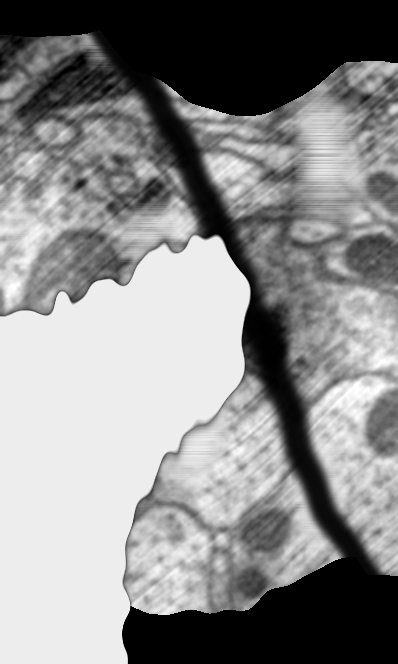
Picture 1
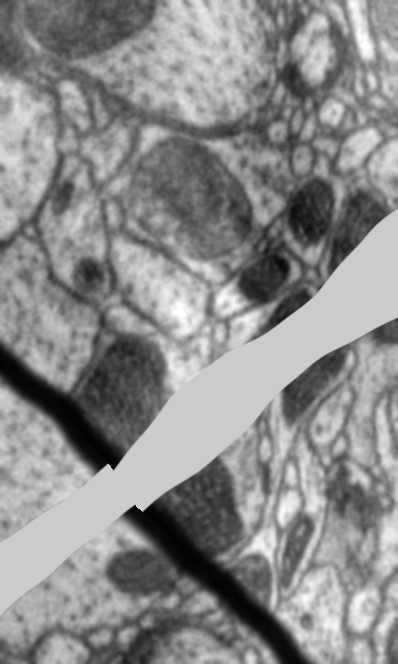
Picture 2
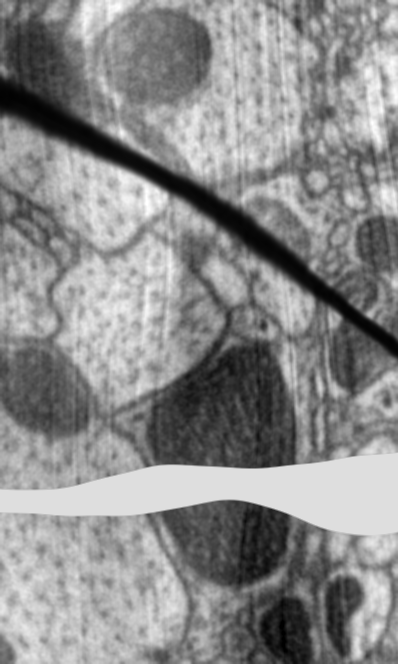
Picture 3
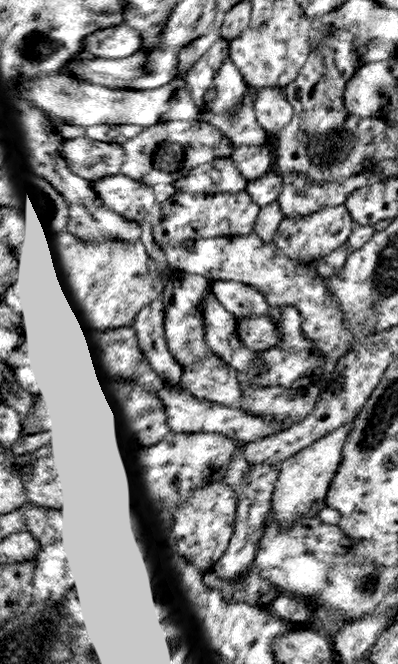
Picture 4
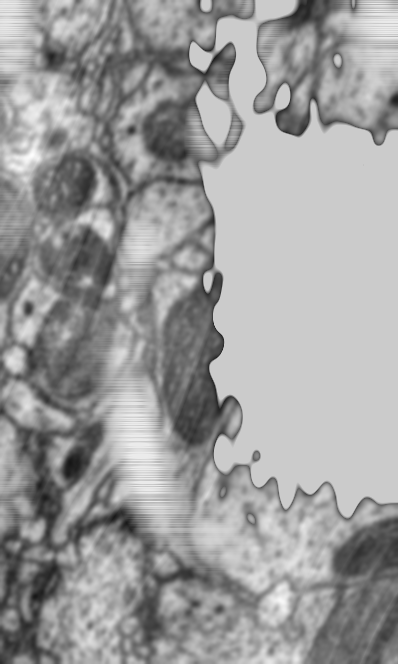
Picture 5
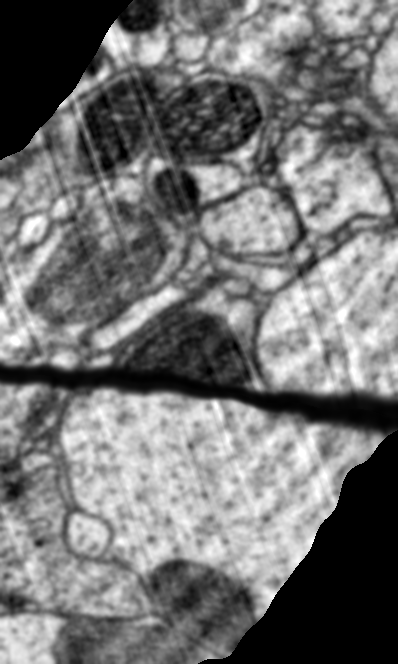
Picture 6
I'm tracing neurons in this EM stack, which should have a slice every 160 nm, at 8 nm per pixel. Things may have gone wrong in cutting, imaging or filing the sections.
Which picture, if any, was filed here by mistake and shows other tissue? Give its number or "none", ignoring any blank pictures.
4

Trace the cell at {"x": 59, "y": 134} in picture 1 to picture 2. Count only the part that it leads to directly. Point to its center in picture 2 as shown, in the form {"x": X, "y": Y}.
{"x": 354, "y": 149}

